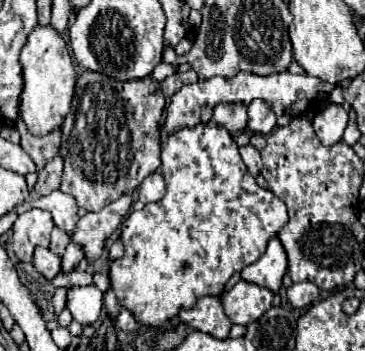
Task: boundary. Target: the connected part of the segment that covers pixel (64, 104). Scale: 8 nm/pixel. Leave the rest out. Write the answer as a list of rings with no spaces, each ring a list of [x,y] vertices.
[[[38,25],[28,35],[28,43],[20,53],[20,63],[24,73],[24,89],[20,93],[20,105],[18,105],[20,119],[24,121],[26,129],[32,135],[44,137],[50,131],[58,129],[64,123],[64,117],[68,115],[76,85],[73,59],[66,49],[64,39],[50,25],[46,27]]]

